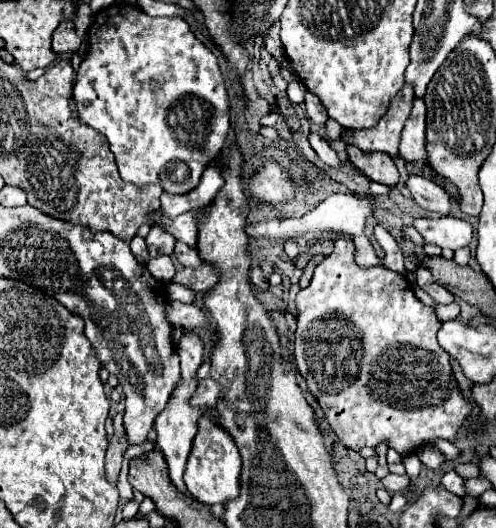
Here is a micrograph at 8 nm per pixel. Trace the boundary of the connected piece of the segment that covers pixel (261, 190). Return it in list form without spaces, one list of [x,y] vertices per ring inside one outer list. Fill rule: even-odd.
[[[266,161],[264,167],[246,181],[250,193],[262,201],[286,201],[298,193],[294,183],[288,179],[288,171],[278,167],[276,161]]]

